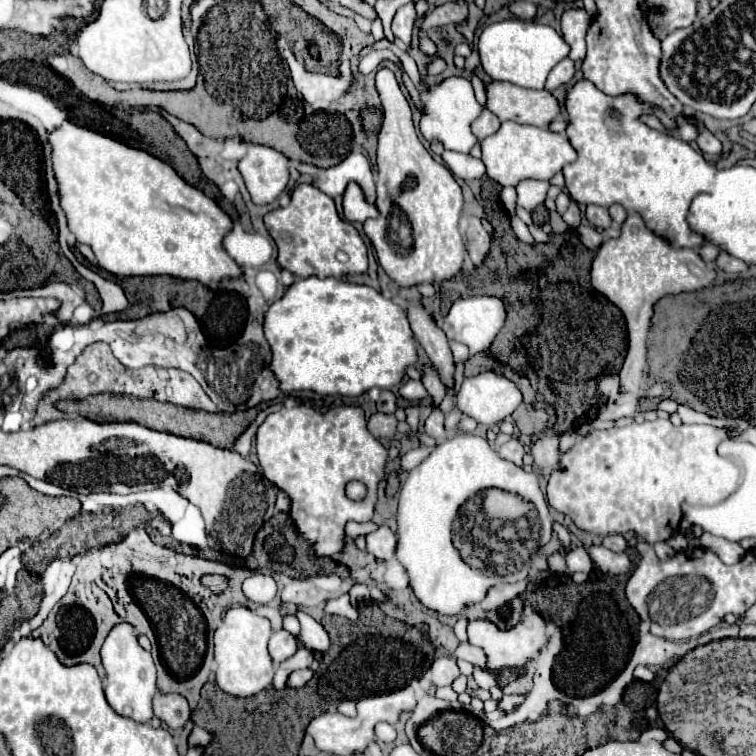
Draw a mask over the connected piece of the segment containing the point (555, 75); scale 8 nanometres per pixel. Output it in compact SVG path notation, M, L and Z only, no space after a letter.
M565 58L565 60L561 60L561 62L551 70L545 88L551 92L551 90L559 88L561 84L567 84L567 82L573 78L573 74L575 74L575 64L573 64L573 60Z

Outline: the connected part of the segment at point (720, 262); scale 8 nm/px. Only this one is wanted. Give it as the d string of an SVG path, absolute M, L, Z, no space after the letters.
M721 252L717 256L717 266L725 272L731 272L731 274L739 274L739 272L745 272L749 266L743 262L743 260L737 260L733 256L729 256L727 252Z

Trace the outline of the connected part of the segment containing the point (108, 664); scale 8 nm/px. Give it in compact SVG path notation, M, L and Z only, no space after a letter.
M117 624L109 636L105 638L105 644L101 648L103 666L107 672L107 684L105 684L105 698L109 706L125 718L131 718L135 722L149 722L153 718L153 696L157 692L155 686L155 666L151 660L151 654L145 652L139 642L137 634L131 624Z

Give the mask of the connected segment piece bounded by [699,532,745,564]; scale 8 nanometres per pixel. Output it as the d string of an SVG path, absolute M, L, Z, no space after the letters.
M703 532L699 536L699 544L705 546L707 550L713 550L725 564L735 564L739 558L743 558L745 550L741 548L741 544L737 542L729 542L729 540L721 540L717 536L711 536L707 532Z

